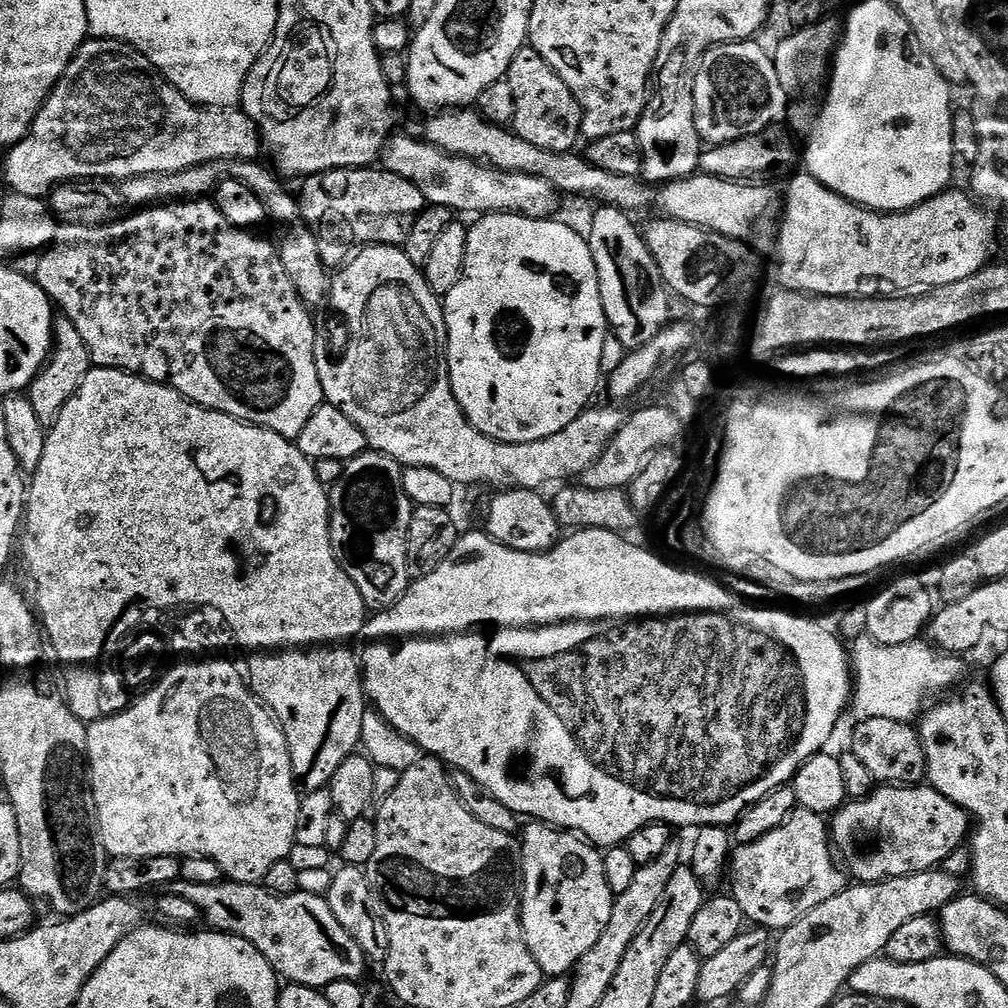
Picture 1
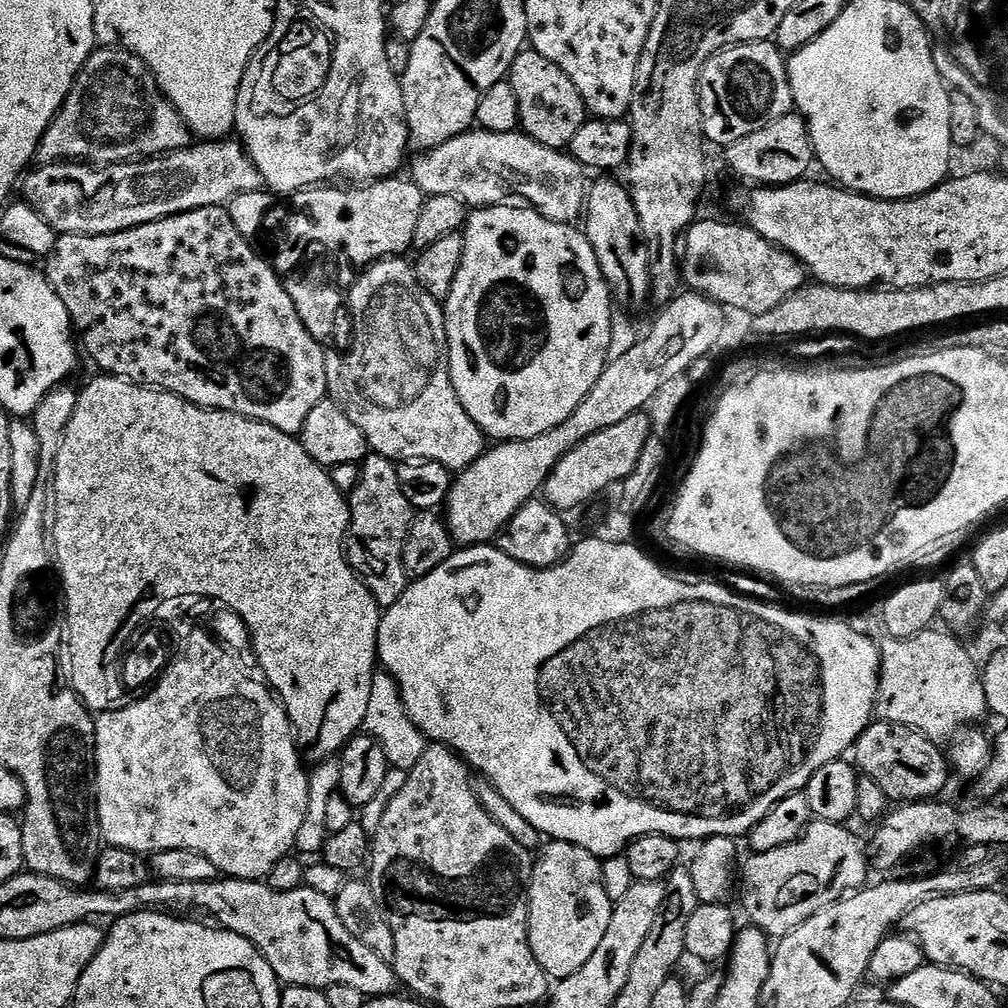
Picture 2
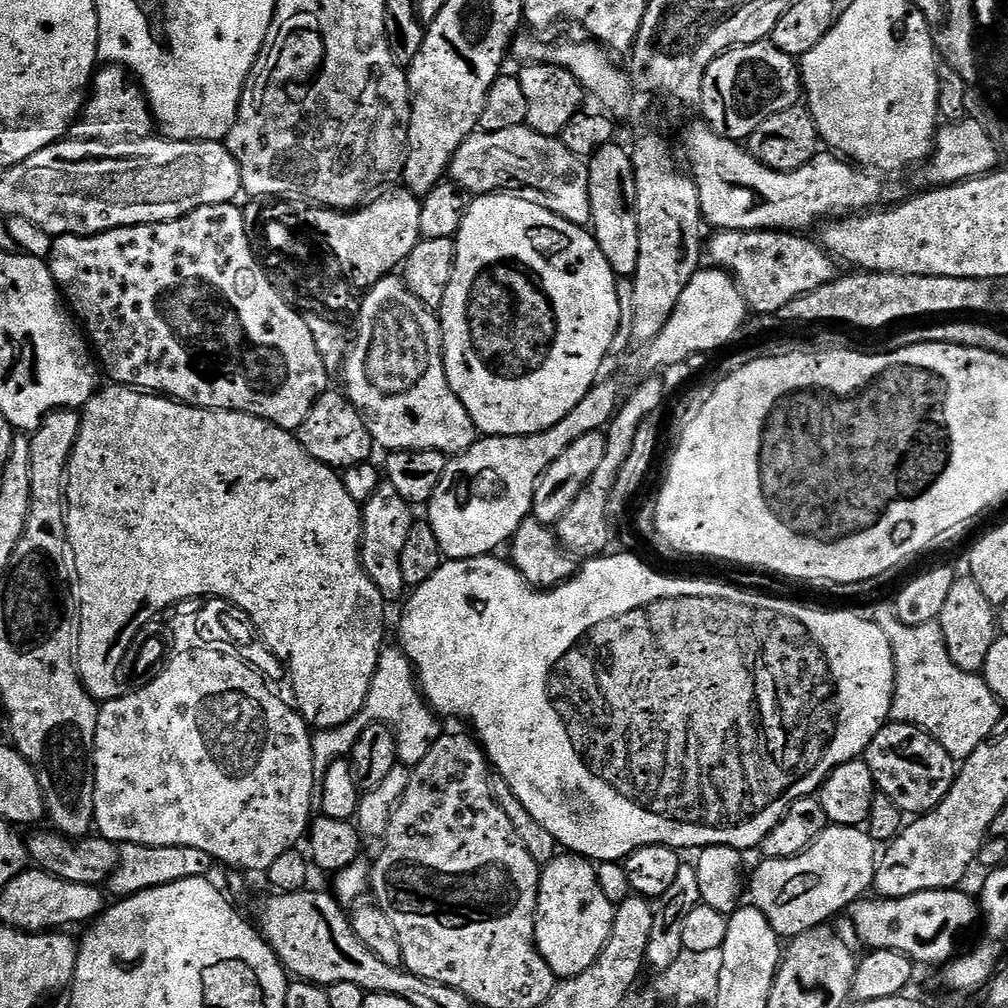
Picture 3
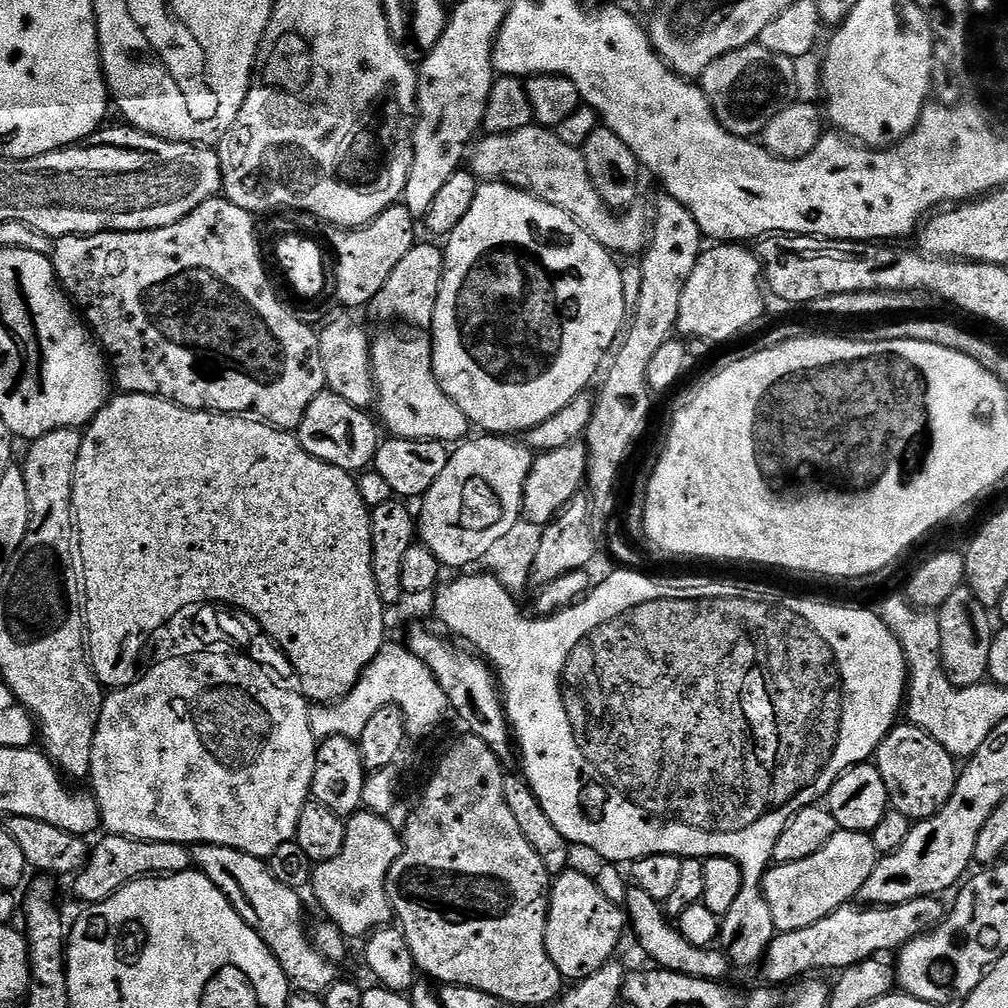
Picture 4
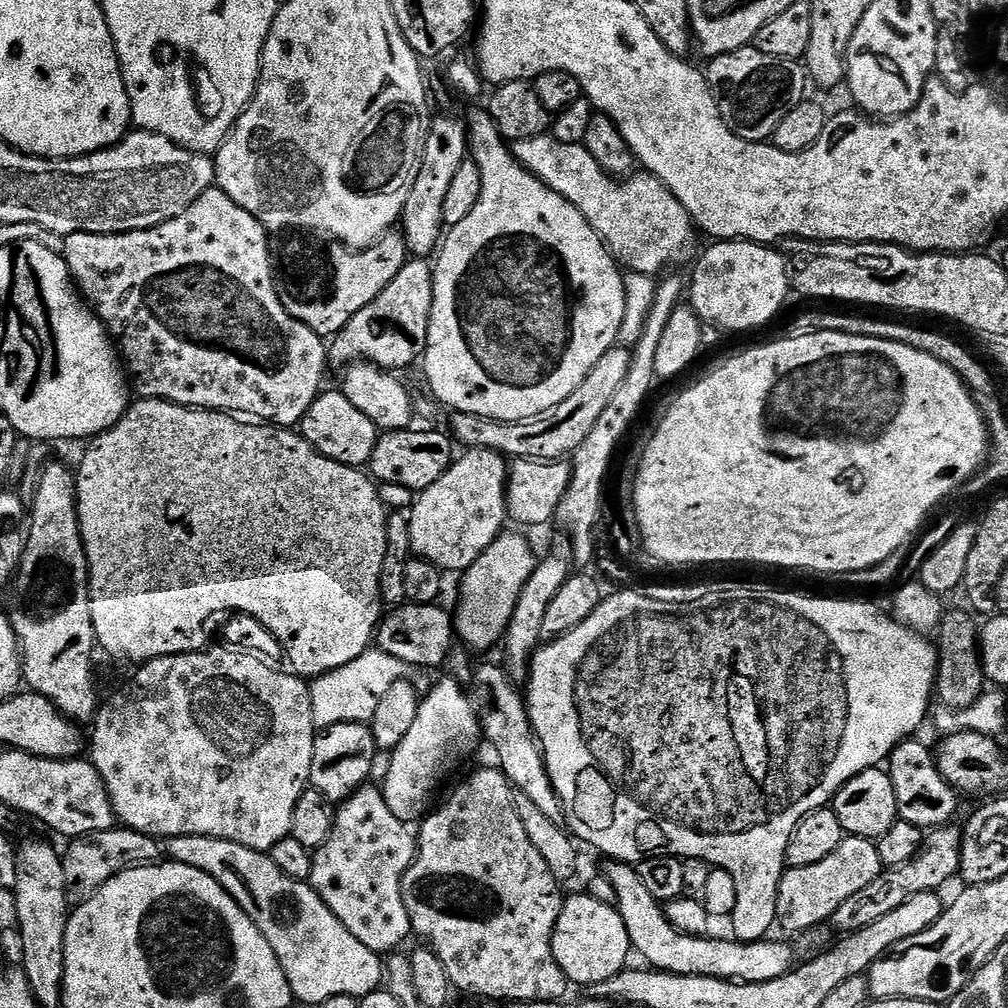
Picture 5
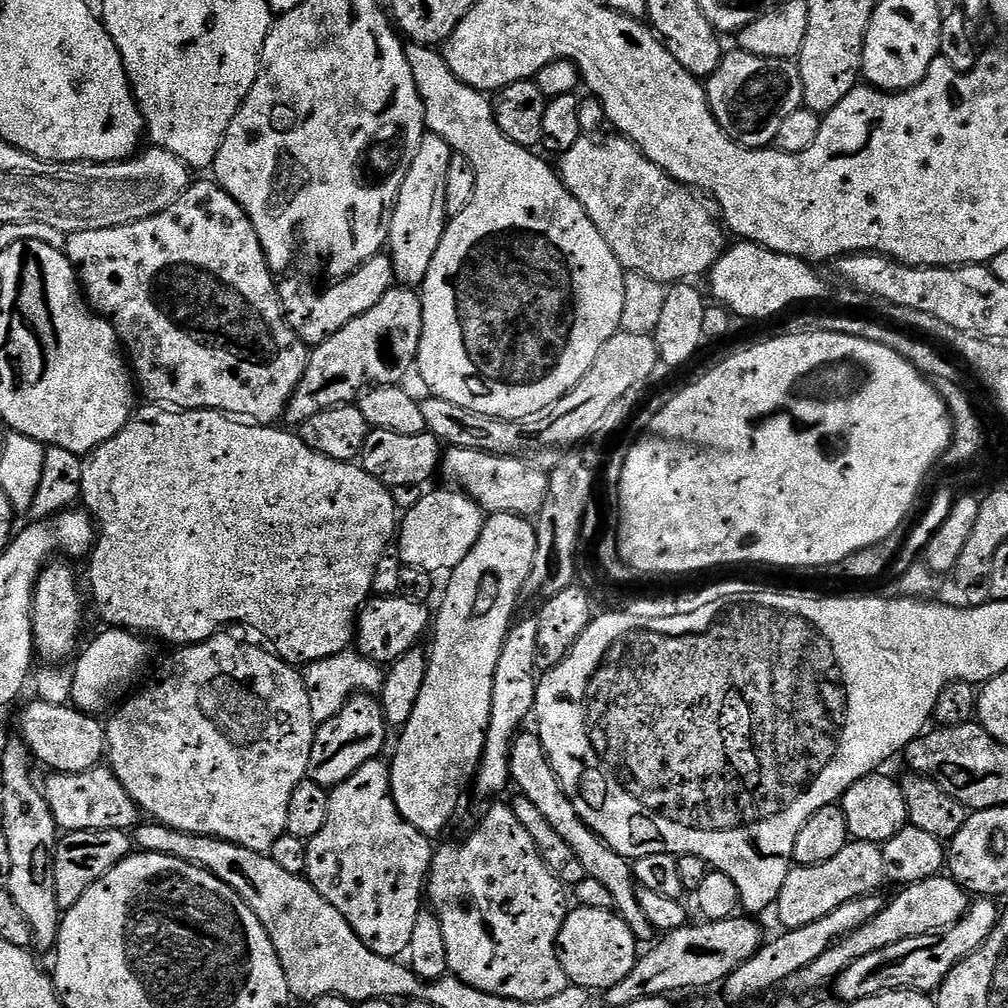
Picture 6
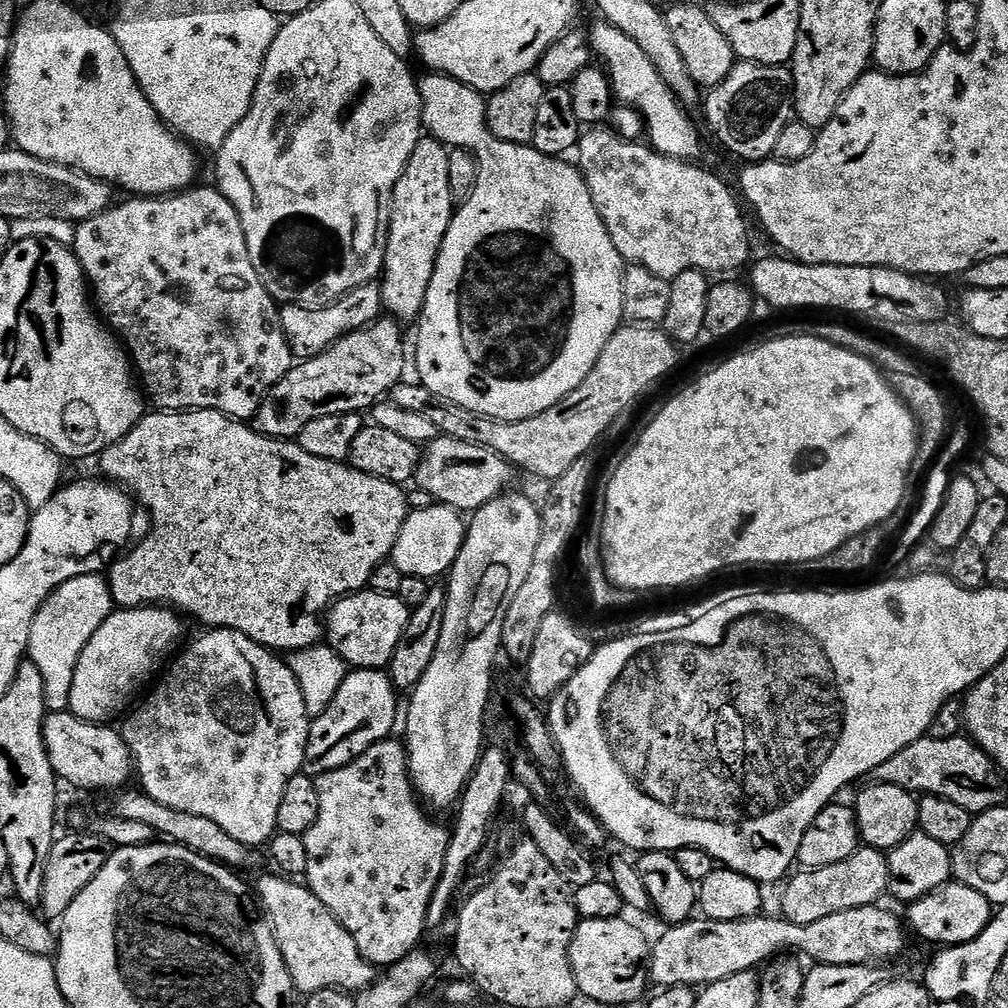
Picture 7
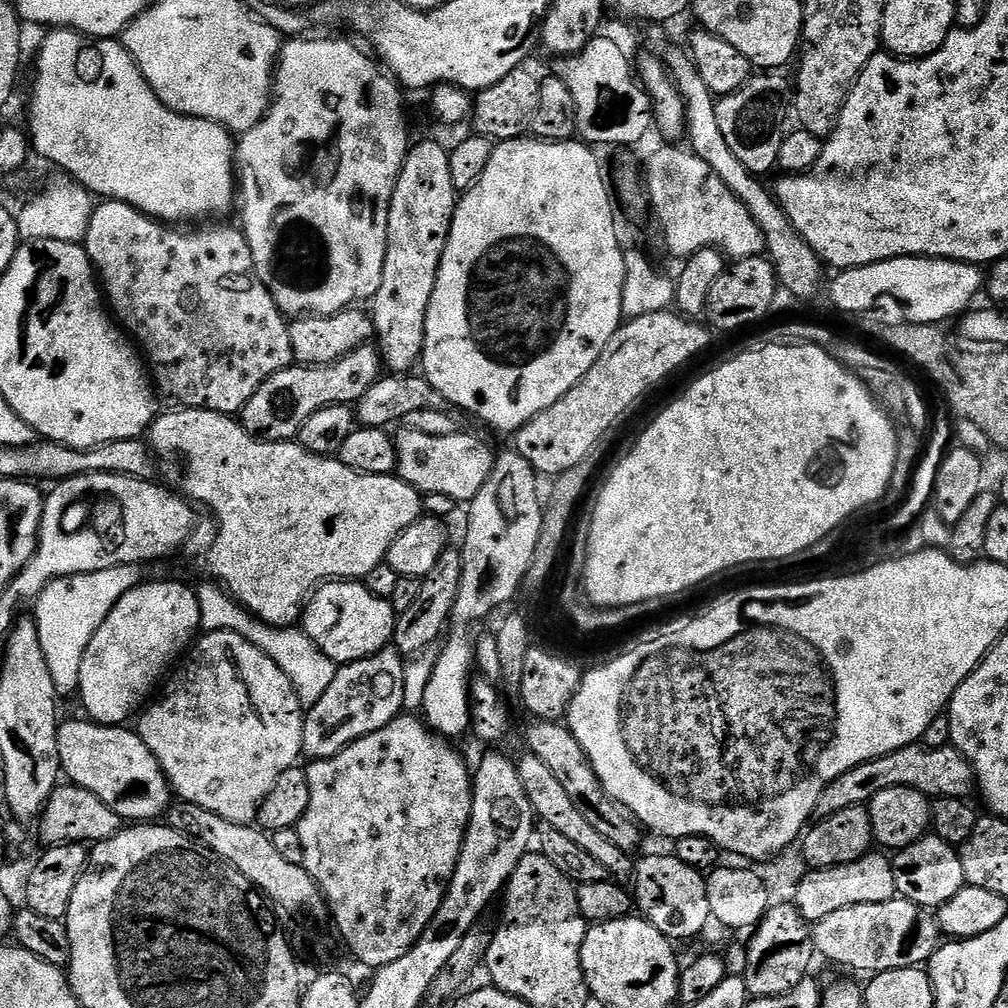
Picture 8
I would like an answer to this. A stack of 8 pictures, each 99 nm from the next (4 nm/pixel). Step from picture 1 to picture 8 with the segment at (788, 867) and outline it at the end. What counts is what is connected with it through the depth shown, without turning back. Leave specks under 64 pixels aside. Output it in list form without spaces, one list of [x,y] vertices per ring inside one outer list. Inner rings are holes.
[[[869,854],[842,866],[808,871],[798,886],[795,901],[802,918],[815,922],[826,918],[826,914],[834,914],[834,910],[842,910],[846,906],[862,906],[866,902],[890,902],[897,899],[892,862],[887,855],[884,856]]]

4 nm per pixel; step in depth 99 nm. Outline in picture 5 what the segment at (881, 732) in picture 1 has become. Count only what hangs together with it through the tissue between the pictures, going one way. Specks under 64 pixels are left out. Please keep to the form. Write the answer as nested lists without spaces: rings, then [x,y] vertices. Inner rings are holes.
[[[909,738],[897,744],[891,756],[886,761],[886,771],[890,779],[894,782],[894,798],[898,802],[899,819],[910,822],[914,826],[918,826],[921,830],[942,828],[951,825],[955,821],[952,819],[956,816],[956,799],[958,799],[958,793],[955,788],[952,788],[946,782],[946,778],[942,778],[942,774],[936,765],[933,749],[931,747],[928,749],[920,741],[920,738]]]

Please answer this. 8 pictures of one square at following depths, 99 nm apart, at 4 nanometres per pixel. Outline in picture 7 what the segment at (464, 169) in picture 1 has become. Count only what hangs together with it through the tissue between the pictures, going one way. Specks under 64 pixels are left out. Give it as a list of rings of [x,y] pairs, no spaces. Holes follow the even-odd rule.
[[[608,126],[585,131],[580,138],[579,152],[578,167],[584,173],[590,198],[594,198],[594,206],[610,234],[610,242],[614,242],[625,262],[641,264],[650,274],[658,274],[658,278],[669,282],[691,268],[713,274],[732,272],[749,263],[748,224],[744,221],[745,209],[737,193],[732,193],[714,173],[699,168],[699,163],[663,156],[647,143],[625,140]]]

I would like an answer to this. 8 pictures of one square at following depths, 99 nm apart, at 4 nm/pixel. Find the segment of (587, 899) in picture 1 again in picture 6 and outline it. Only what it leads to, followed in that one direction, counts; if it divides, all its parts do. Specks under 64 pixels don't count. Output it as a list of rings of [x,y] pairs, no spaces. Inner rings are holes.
[[[573,907],[564,919],[562,930],[556,943],[562,962],[562,970],[566,970],[569,985],[584,987],[589,990],[603,990],[610,986],[618,986],[634,970],[638,959],[638,941],[626,926],[626,922],[615,911],[594,910],[593,908]]]

